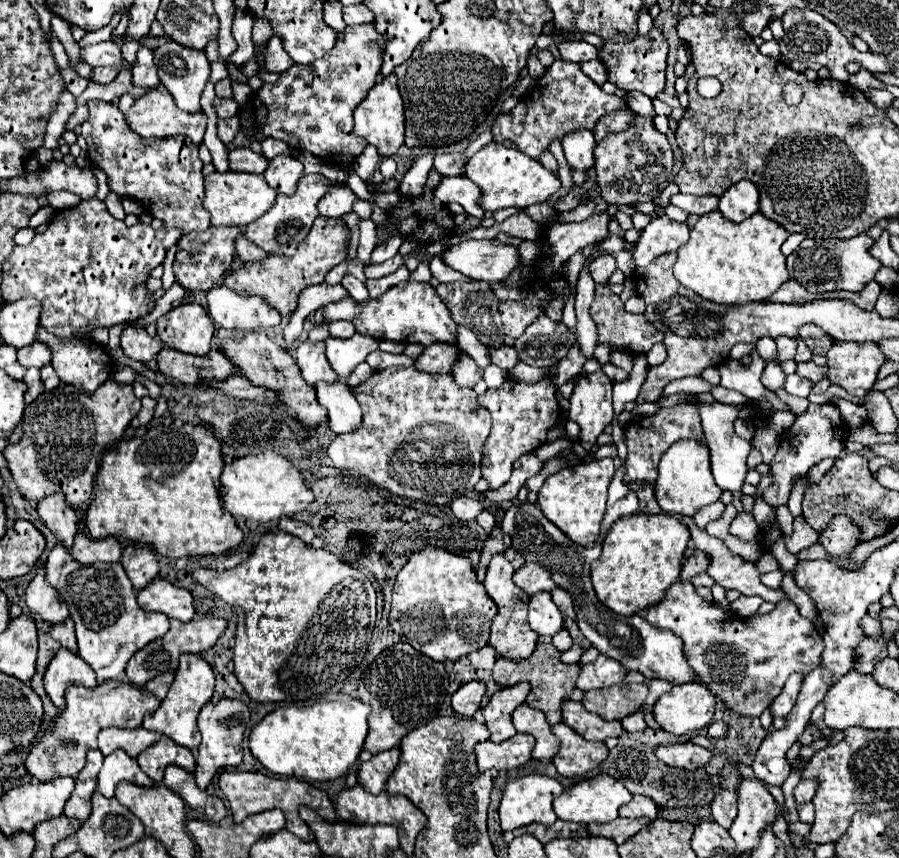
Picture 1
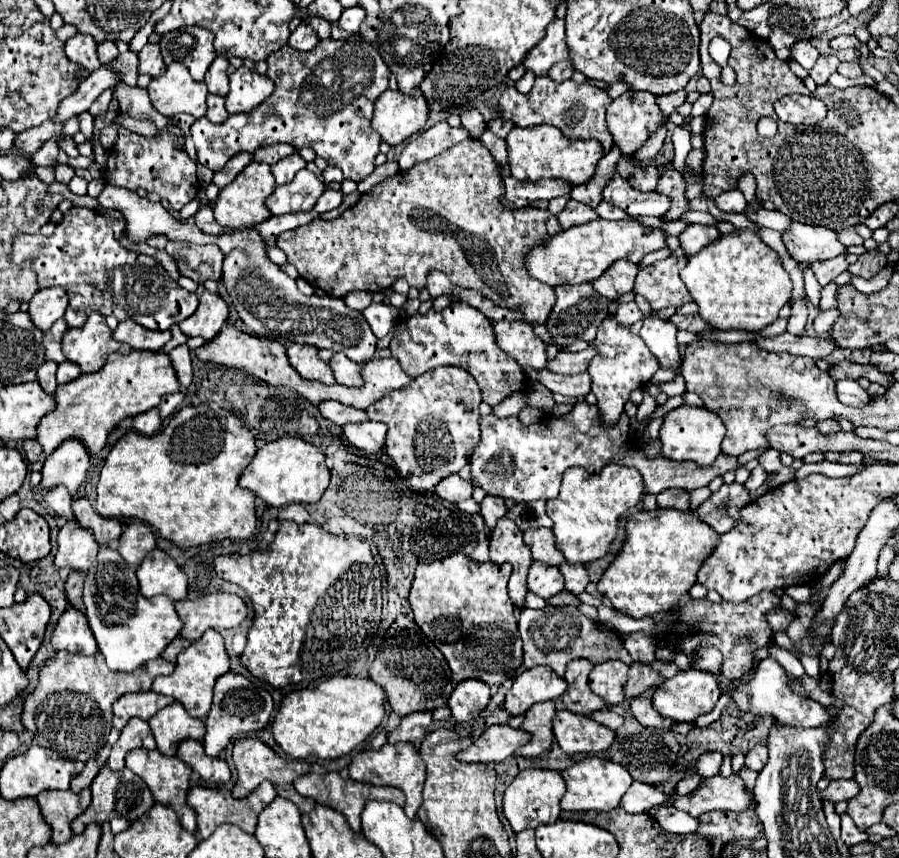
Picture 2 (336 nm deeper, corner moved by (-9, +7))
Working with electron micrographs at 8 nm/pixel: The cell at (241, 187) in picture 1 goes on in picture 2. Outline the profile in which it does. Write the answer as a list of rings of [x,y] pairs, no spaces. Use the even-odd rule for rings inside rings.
[[[256,161],[250,163],[230,185],[226,185],[220,191],[220,195],[212,207],[216,221],[228,229],[248,229],[248,227],[254,227],[266,219],[270,219],[272,213],[266,209],[264,199],[274,191],[274,187],[276,187],[276,181],[270,173],[270,165],[256,163]]]

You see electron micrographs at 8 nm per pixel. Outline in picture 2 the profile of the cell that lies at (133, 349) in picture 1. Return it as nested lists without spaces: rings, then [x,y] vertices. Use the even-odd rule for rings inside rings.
[[[126,319],[120,321],[118,327],[112,331],[116,341],[128,343],[136,351],[160,351],[166,341],[170,341],[170,331],[150,331],[142,329],[142,325]]]

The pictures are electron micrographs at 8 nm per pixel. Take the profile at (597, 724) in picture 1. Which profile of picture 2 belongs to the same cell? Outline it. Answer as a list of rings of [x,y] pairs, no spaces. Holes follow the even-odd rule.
[[[586,659],[570,661],[566,675],[564,675],[568,683],[568,691],[562,697],[562,703],[568,711],[588,715],[592,711],[600,711],[606,707],[606,703],[596,693],[592,693],[592,689],[588,687],[588,675],[592,669],[594,665]]]

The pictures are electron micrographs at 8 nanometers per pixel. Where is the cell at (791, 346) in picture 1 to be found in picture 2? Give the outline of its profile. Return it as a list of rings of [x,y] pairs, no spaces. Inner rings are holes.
[[[806,299],[792,301],[792,315],[790,315],[790,319],[788,319],[788,333],[800,335],[800,333],[804,331],[806,319],[808,319],[808,307],[806,307]]]

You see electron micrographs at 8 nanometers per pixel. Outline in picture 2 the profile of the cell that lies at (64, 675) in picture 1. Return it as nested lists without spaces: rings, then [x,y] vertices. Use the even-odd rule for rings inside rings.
[[[72,605],[58,619],[52,633],[52,645],[54,645],[54,651],[66,649],[66,651],[84,653],[84,655],[94,655],[98,651],[96,639],[92,635],[86,615]]]

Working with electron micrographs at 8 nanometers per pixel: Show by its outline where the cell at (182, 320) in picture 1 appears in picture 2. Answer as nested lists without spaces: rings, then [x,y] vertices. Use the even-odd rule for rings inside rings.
[[[204,291],[200,295],[200,305],[198,305],[196,313],[192,317],[188,317],[186,321],[180,321],[178,325],[180,325],[182,333],[188,337],[200,335],[206,341],[212,341],[220,333],[220,329],[226,321],[228,321],[226,301],[218,293]]]

